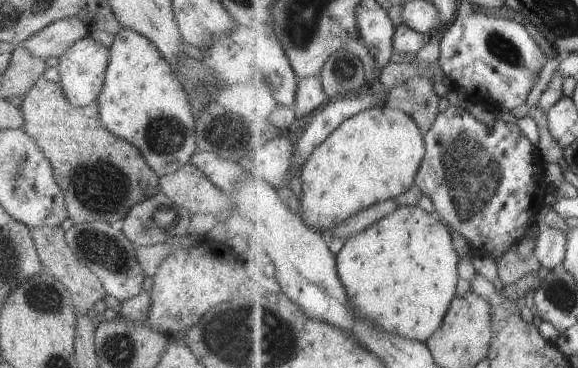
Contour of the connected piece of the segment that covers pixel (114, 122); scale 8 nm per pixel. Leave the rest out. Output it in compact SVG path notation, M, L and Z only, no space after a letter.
M121 28L116 33L108 51L108 65L102 90L96 99L102 126L116 138L120 137L123 141L134 145L144 157L146 165L152 169L153 173L156 173L158 178L174 173L176 169L189 163L192 153L197 151L195 147L196 118L190 109L188 97L182 89L180 80L156 51L156 47L146 37L130 29Z

